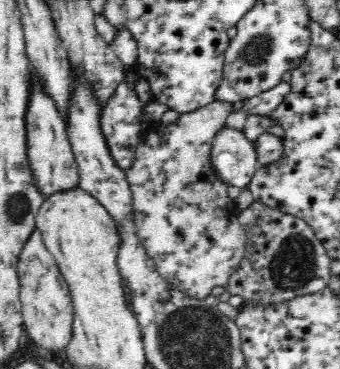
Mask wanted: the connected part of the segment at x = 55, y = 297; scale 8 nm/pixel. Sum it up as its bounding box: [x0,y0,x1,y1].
[17,229,74,353]

